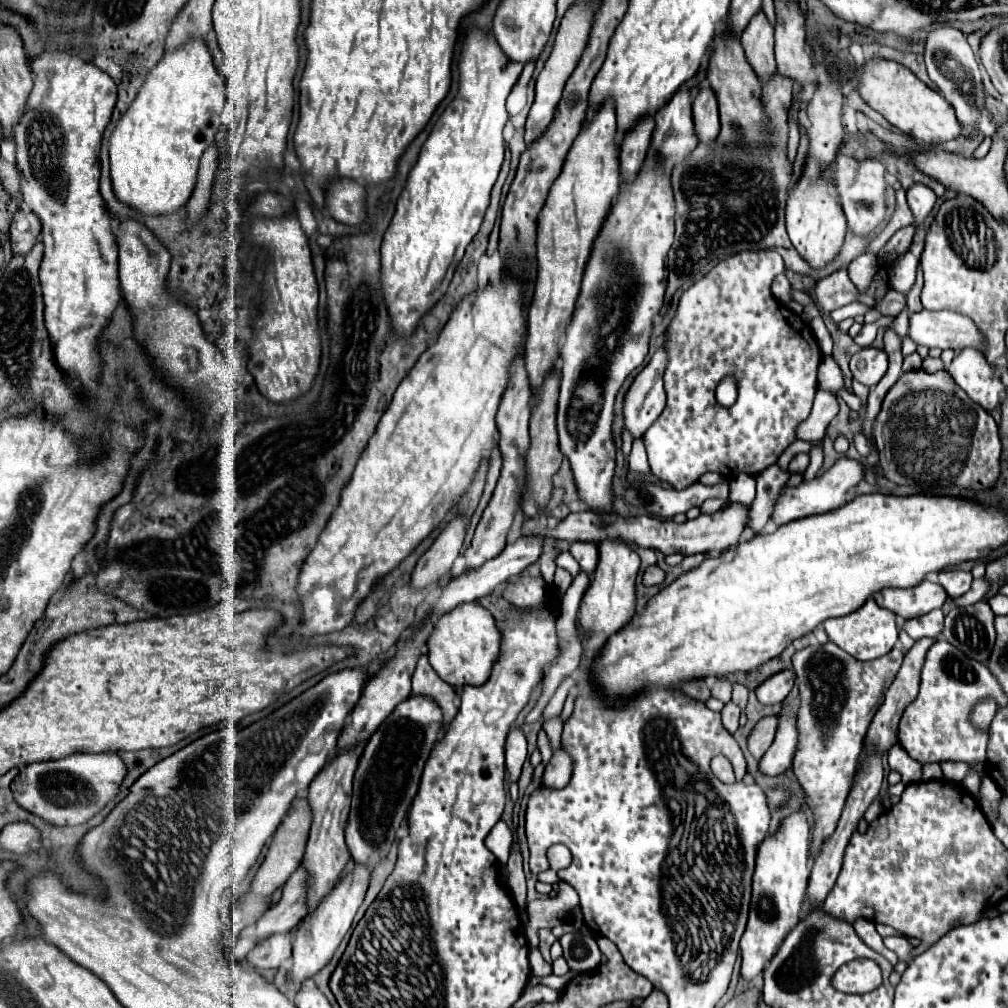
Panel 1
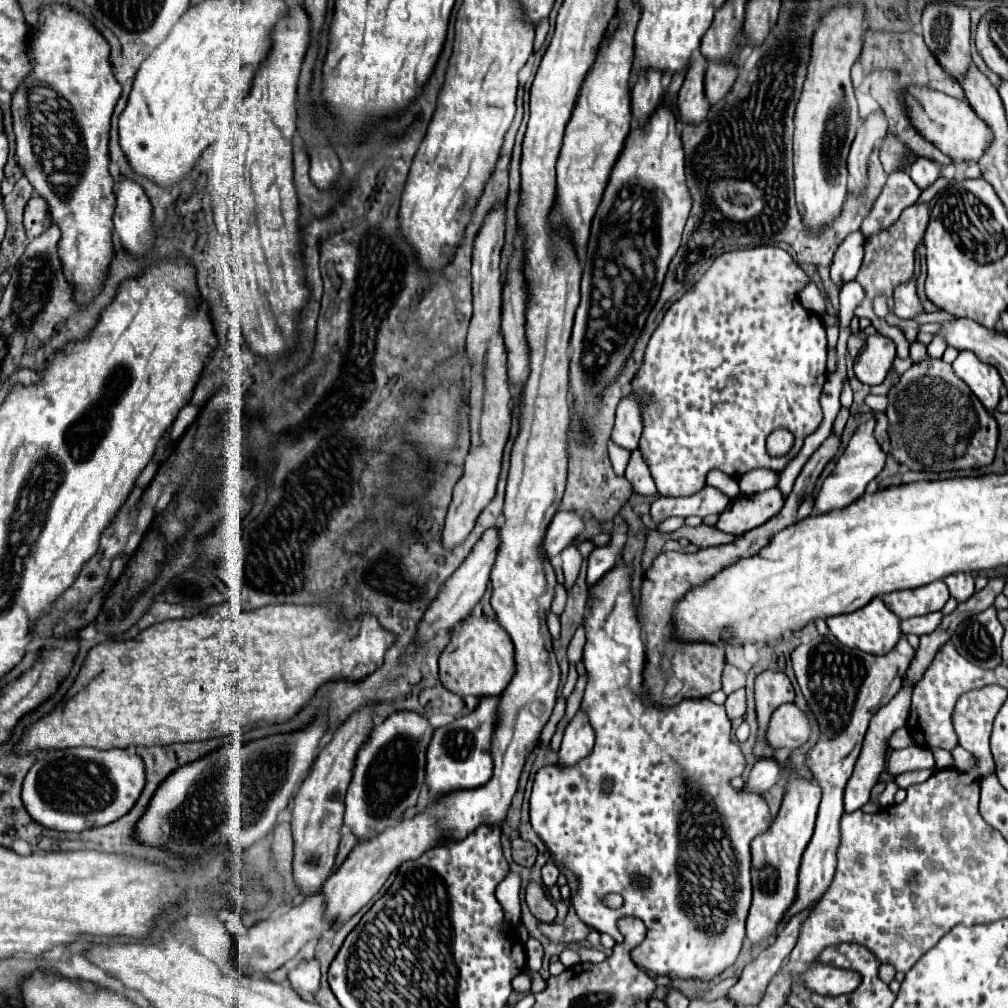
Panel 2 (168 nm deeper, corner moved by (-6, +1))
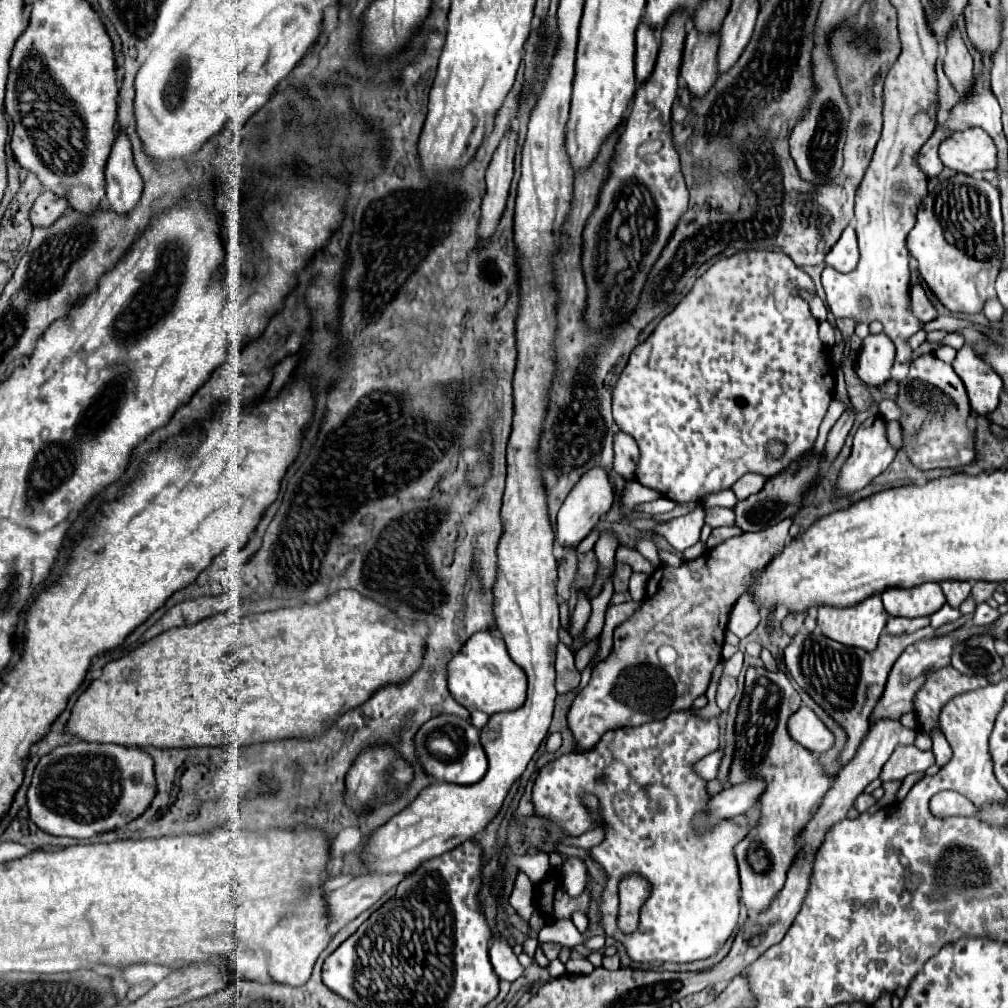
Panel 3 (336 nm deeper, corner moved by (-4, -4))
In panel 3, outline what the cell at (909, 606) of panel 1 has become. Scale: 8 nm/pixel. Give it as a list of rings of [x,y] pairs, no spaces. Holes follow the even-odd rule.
[[[937,582],[919,584],[913,588],[887,588],[881,592],[887,614],[891,616],[931,616],[945,604],[945,596]]]

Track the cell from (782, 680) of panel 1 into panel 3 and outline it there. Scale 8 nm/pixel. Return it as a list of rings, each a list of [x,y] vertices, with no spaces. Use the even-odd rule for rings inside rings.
[[[749,666],[745,672],[745,688],[743,698],[739,702],[737,718],[735,718],[735,752],[733,752],[733,764],[729,770],[729,784],[741,784],[747,778],[763,778],[765,790],[759,796],[759,808],[761,818],[755,830],[751,830],[737,846],[735,846],[735,858],[739,866],[739,880],[741,880],[741,900],[747,906],[749,916],[755,916],[763,912],[773,896],[783,888],[785,876],[789,866],[793,864],[793,856],[797,852],[795,838],[803,830],[805,822],[813,814],[813,808],[821,802],[825,792],[831,786],[831,776],[825,772],[825,768],[819,764],[817,756],[809,752],[807,748],[801,748],[801,744],[795,744],[795,740],[789,736],[787,720],[791,714],[795,714],[801,706],[801,698],[789,678],[783,672],[769,672],[767,668],[755,668]]]

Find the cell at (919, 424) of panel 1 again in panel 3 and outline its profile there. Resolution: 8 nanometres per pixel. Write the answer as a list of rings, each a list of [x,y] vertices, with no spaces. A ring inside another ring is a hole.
[[[923,354],[911,362],[909,376],[899,382],[899,396],[897,404],[903,410],[903,418],[899,420],[903,426],[903,446],[907,448],[909,460],[919,470],[931,470],[931,468],[957,468],[973,462],[973,420],[971,420],[971,406],[967,400],[965,386],[961,378],[955,374],[951,364],[941,362],[935,354]]]

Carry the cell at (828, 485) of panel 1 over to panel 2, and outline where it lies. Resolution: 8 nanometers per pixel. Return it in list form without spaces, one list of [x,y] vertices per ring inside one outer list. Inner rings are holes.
[[[871,417],[869,421],[861,423],[855,431],[855,435],[851,437],[845,453],[839,457],[833,473],[823,481],[823,487],[819,491],[819,495],[815,497],[815,511],[819,513],[829,513],[833,509],[843,509],[849,507],[855,499],[859,499],[865,493],[865,487],[871,479],[875,479],[879,475],[879,471],[885,465],[885,453],[881,451],[879,443],[873,437],[873,427],[875,427],[875,419]]]

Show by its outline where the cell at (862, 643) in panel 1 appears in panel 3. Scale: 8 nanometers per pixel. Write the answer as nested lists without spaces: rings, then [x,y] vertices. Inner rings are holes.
[[[873,594],[849,608],[833,608],[833,606],[819,606],[817,608],[817,628],[835,642],[845,646],[857,646],[865,650],[873,650],[877,646],[877,636],[883,632],[889,614],[885,612],[879,594]]]

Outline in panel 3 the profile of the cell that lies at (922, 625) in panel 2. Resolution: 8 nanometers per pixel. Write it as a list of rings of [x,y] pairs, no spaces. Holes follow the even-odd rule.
[[[889,616],[885,632],[887,634],[907,634],[907,632],[915,632],[923,626],[929,626],[929,618],[899,618],[899,616]]]

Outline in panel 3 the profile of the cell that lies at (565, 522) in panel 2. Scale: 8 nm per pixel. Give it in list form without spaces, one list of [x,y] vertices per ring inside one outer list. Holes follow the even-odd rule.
[[[591,468],[585,476],[581,476],[581,480],[575,484],[573,492],[569,492],[567,500],[563,502],[559,514],[557,514],[557,544],[561,546],[577,546],[591,530],[593,526],[599,522],[599,518],[609,512],[609,508],[613,506],[615,500],[615,492],[613,486],[609,484],[609,476],[605,472],[605,468]]]

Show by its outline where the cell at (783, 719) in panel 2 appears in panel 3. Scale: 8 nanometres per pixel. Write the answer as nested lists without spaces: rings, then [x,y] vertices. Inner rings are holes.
[[[801,706],[789,718],[789,734],[793,736],[793,740],[797,740],[799,744],[803,744],[807,750],[815,754],[827,752],[835,744],[833,732],[807,706]]]

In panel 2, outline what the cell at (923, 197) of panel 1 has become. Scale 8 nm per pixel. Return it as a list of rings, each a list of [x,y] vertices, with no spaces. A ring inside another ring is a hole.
[[[919,157],[919,159],[911,165],[911,169],[909,169],[911,179],[915,181],[915,185],[917,185],[921,191],[925,191],[929,185],[933,185],[933,183],[937,181],[939,173],[941,173],[941,167],[939,167],[935,161],[925,159],[925,157]]]

